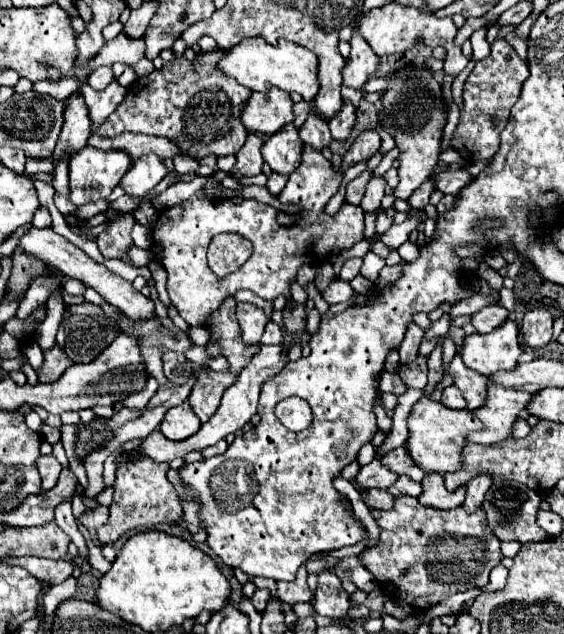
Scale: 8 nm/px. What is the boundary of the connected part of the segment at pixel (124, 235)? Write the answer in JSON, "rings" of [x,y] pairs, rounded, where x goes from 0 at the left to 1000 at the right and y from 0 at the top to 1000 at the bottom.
{"rings":[[[213,336],[202,345],[188,349],[188,361],[170,371],[177,399],[188,409],[223,409],[223,396],[234,386],[230,364],[238,358],[234,336]]]}

